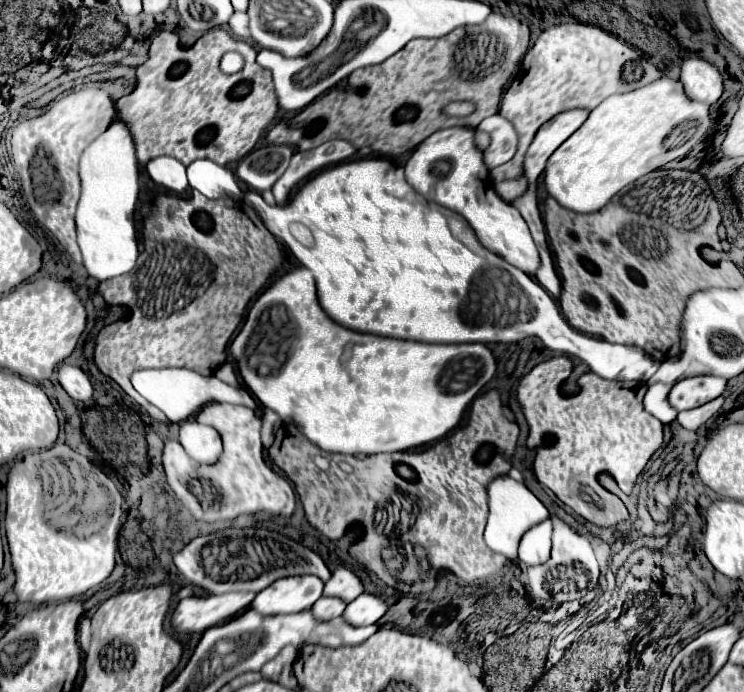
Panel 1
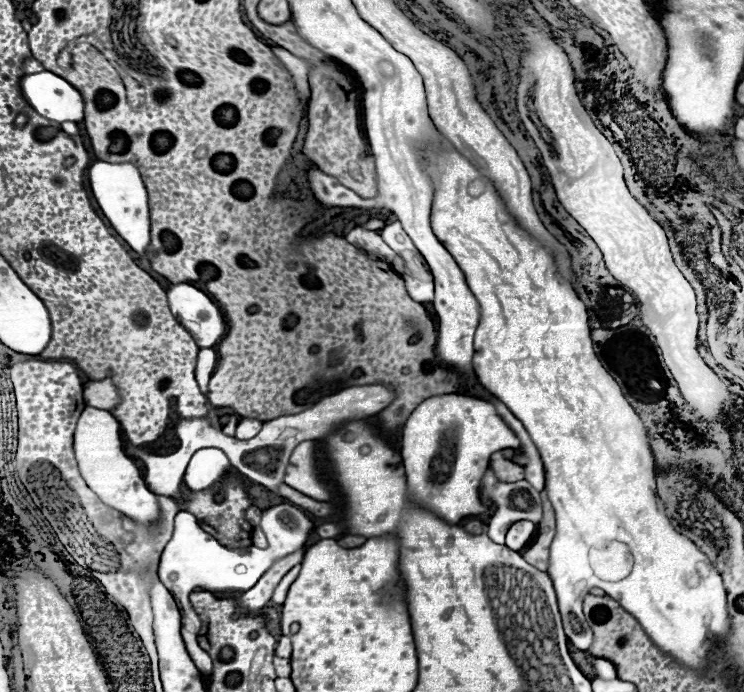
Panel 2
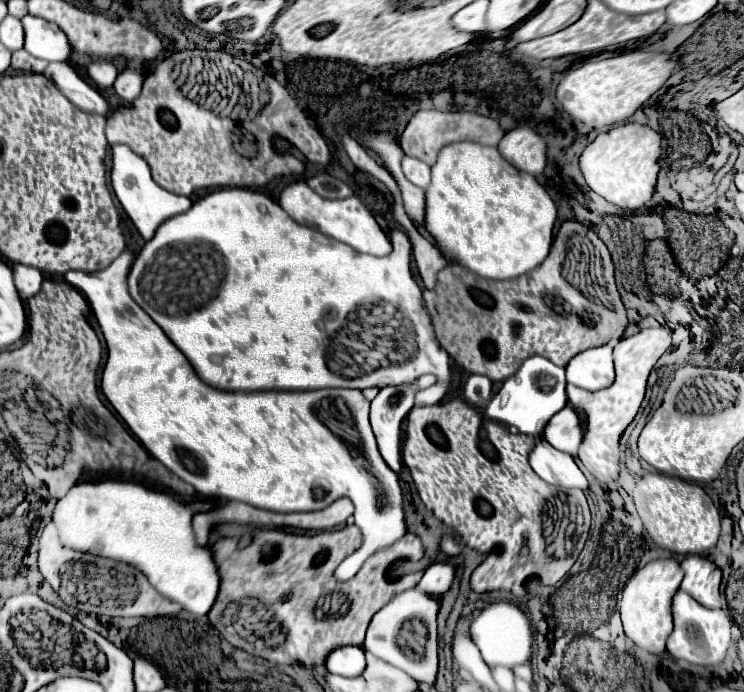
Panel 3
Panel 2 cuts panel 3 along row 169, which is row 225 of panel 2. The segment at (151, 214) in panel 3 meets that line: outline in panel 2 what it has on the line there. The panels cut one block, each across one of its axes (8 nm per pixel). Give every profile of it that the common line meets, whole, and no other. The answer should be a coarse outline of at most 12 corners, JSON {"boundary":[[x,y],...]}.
{"boundary":[[96,160],[92,194],[112,228],[144,254],[148,198],[134,164]]}

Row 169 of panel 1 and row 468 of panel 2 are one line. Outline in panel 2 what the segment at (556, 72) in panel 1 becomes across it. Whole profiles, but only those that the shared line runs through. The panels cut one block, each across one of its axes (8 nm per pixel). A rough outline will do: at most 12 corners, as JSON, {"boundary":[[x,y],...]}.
{"boundary":[[510,460],[498,464],[498,478],[522,480],[522,466]]}

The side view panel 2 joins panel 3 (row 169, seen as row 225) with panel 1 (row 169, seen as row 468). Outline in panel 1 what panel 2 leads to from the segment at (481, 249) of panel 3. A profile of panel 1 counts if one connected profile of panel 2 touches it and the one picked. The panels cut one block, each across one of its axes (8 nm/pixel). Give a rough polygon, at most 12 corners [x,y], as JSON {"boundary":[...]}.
{"boundary":[[664,76],[614,94],[550,156],[544,186],[596,212],[684,158],[710,106]]}

